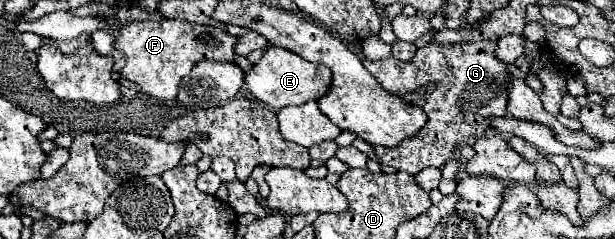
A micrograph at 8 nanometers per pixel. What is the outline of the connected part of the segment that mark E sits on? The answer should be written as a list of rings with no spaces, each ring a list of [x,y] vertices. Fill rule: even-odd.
[[[267,48],[263,58],[253,66],[251,72],[245,74],[247,90],[261,102],[265,102],[273,110],[281,110],[291,104],[305,104],[307,100],[319,100],[331,88],[331,70],[319,64],[311,64],[295,52],[287,52],[287,48]]]

